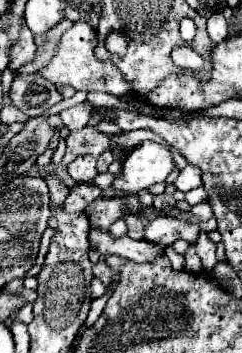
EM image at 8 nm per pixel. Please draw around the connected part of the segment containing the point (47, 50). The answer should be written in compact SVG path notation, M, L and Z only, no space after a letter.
M63 19L63 21L61 21L59 25L55 25L49 33L43 33L41 37L35 37L35 41L37 41L37 61L33 61L33 65L27 65L25 69L21 69L21 75L23 75L23 73L35 73L35 65L41 63L41 67L45 67L45 65L53 59L53 55L57 53L55 49L57 49L57 45L59 45L59 39L61 39L61 35L69 29L69 25L73 25L73 21Z

